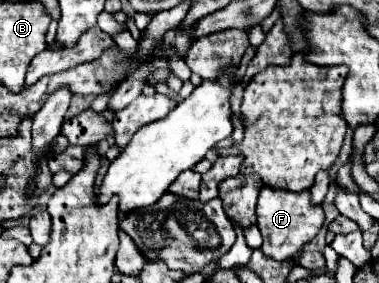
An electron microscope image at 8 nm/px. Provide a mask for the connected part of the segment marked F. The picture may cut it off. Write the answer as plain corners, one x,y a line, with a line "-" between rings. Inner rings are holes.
263,187
257,201
257,227
263,235
261,251
263,255
275,261
293,259
307,241
311,241
325,221
323,207
311,205
309,191
291,193
291,191
277,191
271,187

